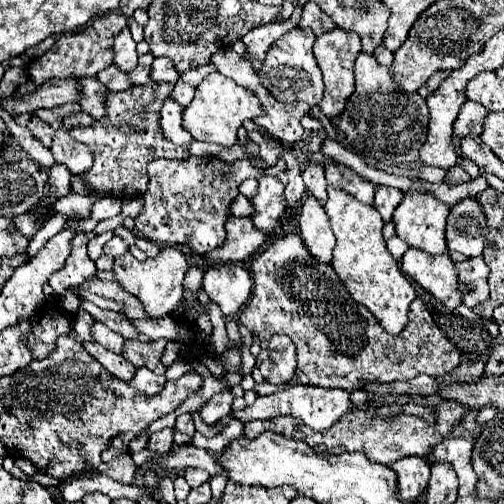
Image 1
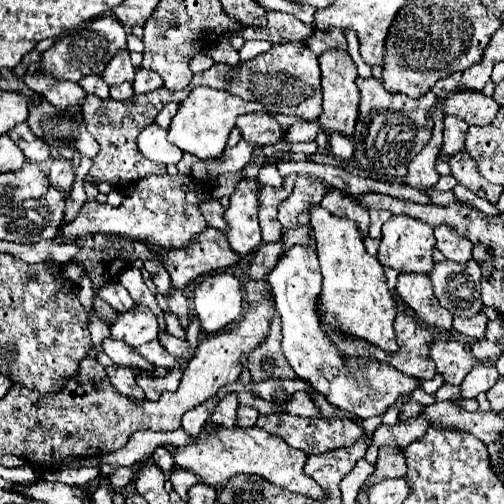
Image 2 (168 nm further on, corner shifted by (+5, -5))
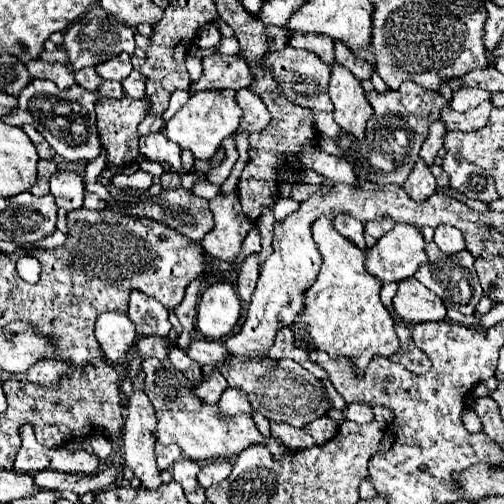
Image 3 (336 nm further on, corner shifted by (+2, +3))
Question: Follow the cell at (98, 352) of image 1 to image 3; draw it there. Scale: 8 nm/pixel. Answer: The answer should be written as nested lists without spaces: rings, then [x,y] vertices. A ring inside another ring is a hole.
[[[139,374],[133,380],[133,392],[129,394],[129,406],[127,406],[127,418],[125,418],[125,428],[123,428],[123,448],[125,448],[125,464],[133,470],[135,478],[141,480],[143,488],[149,490],[159,490],[159,486],[163,484],[161,480],[161,472],[157,468],[155,462],[155,428],[157,428],[157,418],[155,418],[155,408],[149,400],[149,396],[145,394],[145,386],[143,386],[143,374]]]

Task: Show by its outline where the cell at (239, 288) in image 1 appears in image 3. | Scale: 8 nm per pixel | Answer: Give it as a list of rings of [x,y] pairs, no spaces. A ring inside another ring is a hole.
[[[227,280],[209,284],[197,306],[197,328],[211,340],[225,338],[237,324],[241,314],[241,298]]]

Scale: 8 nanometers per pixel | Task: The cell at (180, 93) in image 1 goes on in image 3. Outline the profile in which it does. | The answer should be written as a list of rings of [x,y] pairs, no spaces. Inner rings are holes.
[[[147,114],[145,120],[139,124],[139,134],[145,136],[149,132],[159,132],[163,126],[165,126],[163,114]]]

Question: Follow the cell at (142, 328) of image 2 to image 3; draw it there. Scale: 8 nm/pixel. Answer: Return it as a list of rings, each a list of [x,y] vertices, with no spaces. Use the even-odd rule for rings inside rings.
[[[107,312],[99,316],[95,324],[95,336],[105,358],[109,362],[121,362],[137,338],[137,326],[131,322],[129,314]]]

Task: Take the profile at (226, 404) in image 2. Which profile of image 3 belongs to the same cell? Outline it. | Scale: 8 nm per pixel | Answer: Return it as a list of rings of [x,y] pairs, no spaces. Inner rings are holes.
[[[227,388],[217,406],[219,406],[221,414],[227,416],[227,418],[231,418],[231,416],[235,416],[239,412],[251,414],[251,404],[247,400],[247,394],[243,390],[239,390],[239,388]]]

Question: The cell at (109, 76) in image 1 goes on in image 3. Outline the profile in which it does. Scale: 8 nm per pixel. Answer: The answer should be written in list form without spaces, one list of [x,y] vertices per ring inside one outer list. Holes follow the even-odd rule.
[[[81,68],[79,72],[73,72],[73,74],[75,74],[77,84],[83,86],[85,90],[89,90],[89,92],[95,92],[101,86],[101,82],[103,82],[99,78],[99,74],[95,72],[95,68]]]

